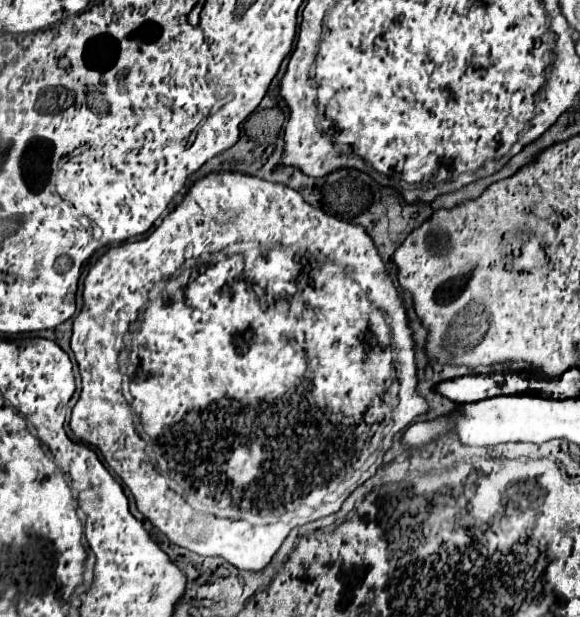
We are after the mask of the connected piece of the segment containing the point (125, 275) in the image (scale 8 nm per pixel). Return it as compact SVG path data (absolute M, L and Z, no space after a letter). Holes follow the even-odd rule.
M209 173L189 189L183 201L161 221L161 225L153 233L149 233L145 239L111 247L91 267L85 279L83 299L85 299L85 305L81 313L75 317L73 337L71 337L71 349L75 353L81 379L83 379L81 383L83 389L77 405L73 407L73 415L69 423L71 431L75 433L77 439L97 447L103 453L107 465L129 487L131 495L135 497L137 509L157 529L161 529L171 543L205 557L219 555L239 569L247 569L247 571L263 569L271 561L271 557L279 551L283 539L293 527L299 527L307 521L315 521L319 517L339 511L339 507L349 497L349 493L379 469L385 449L389 449L392 445L393 436L413 424L415 415L421 415L427 411L425 399L421 399L415 393L415 385L417 385L415 343L412 330L408 325L408 317L397 295L397 289L387 277L387 267L381 261L371 237L361 225L351 225L333 215L325 215L321 209L311 207L297 191L279 183L269 183L243 173ZM299 245L303 249L307 249L309 245L309 249L313 251L293 249ZM277 307L285 307L285 311L279 313ZM393 415L394 425L389 429ZM135 420L141 421L141 427L145 429L145 433L151 437L153 443L161 447L163 457L168 459L168 470L165 473L160 473L157 467L147 459L145 441L135 429ZM331 459L341 459L341 467L331 467ZM299 493L303 495L301 507L305 507L305 511L301 509L301 513L299 513L299 499L295 499L295 495Z

